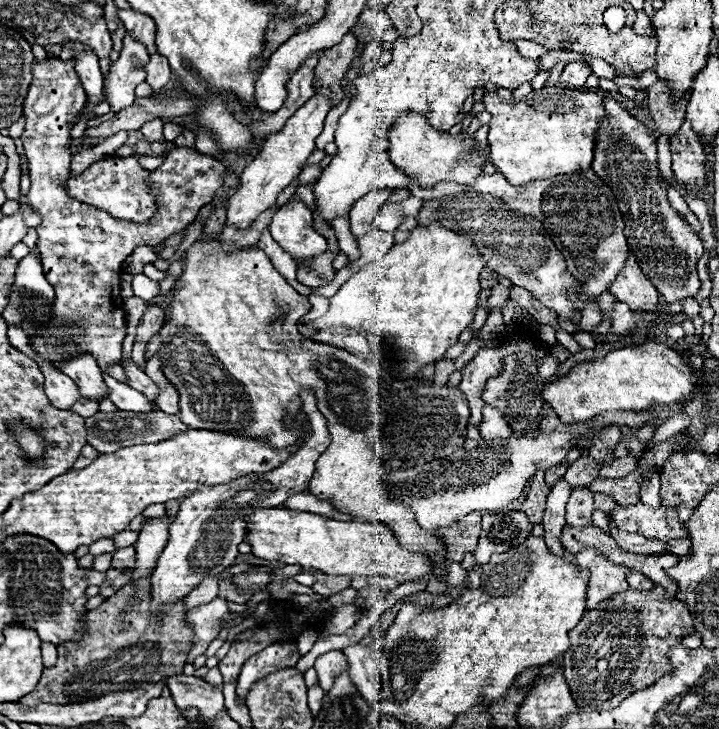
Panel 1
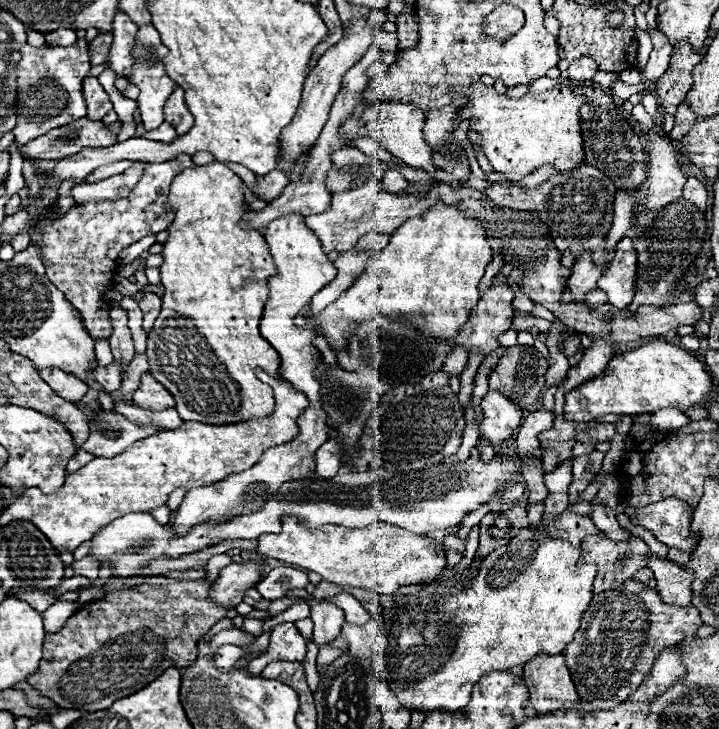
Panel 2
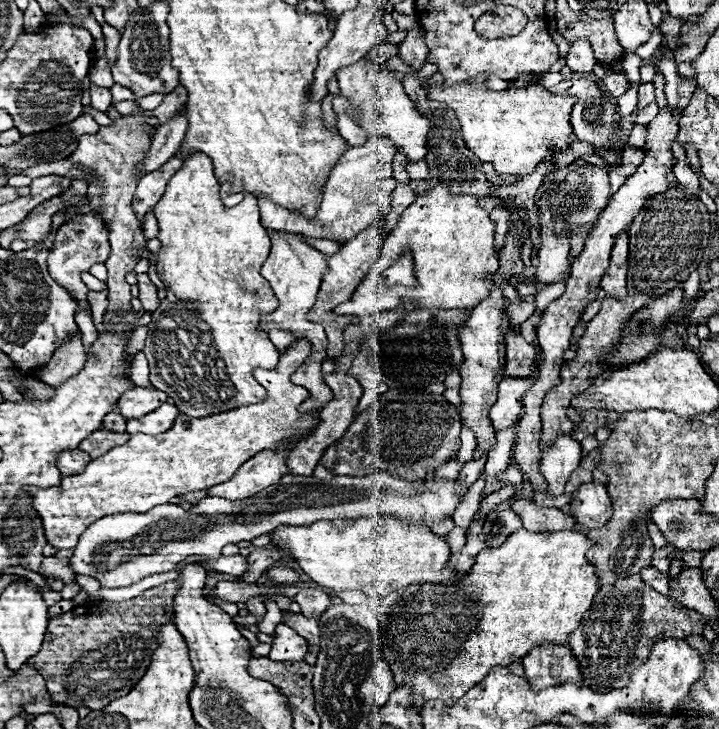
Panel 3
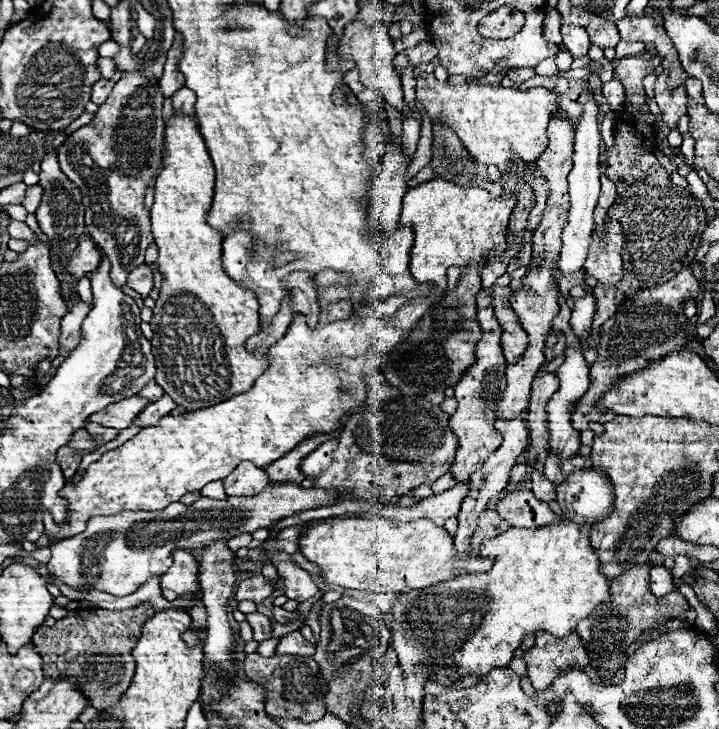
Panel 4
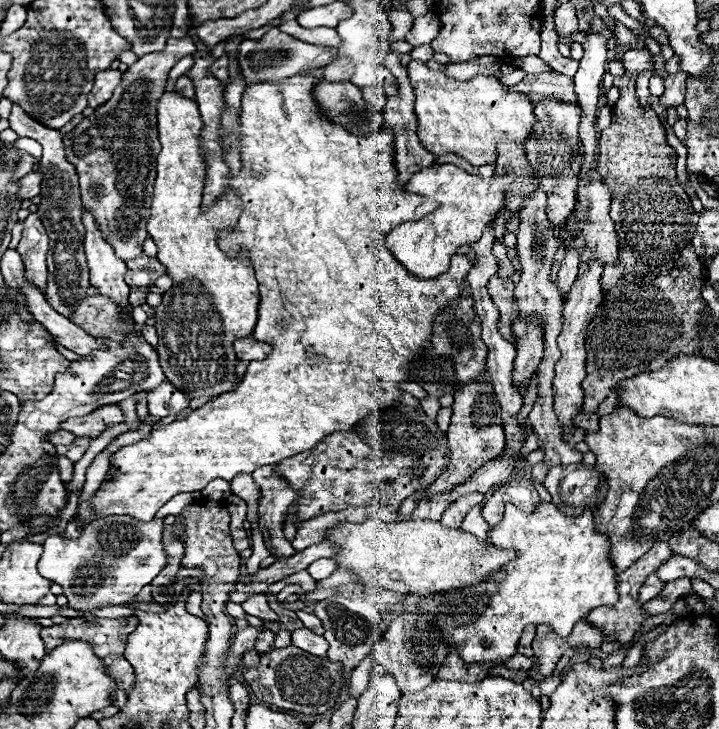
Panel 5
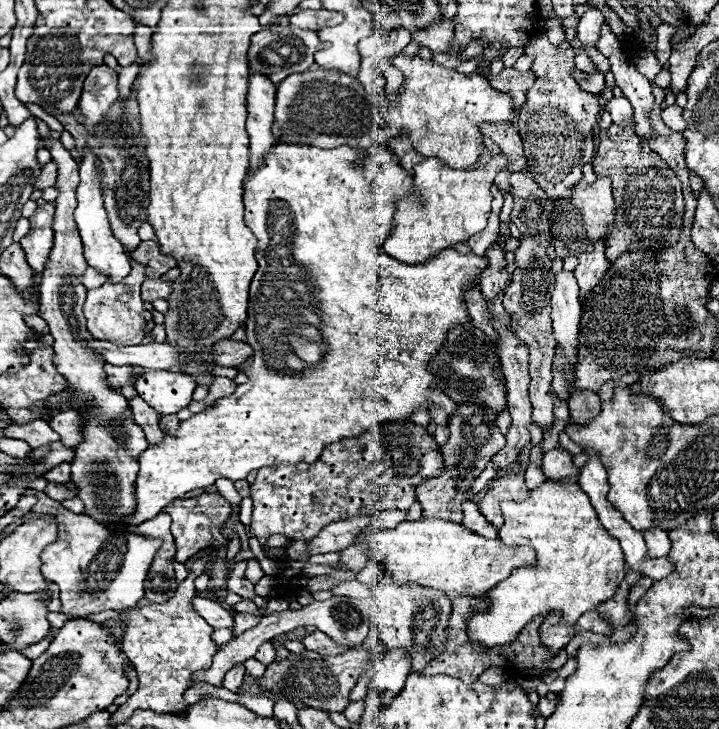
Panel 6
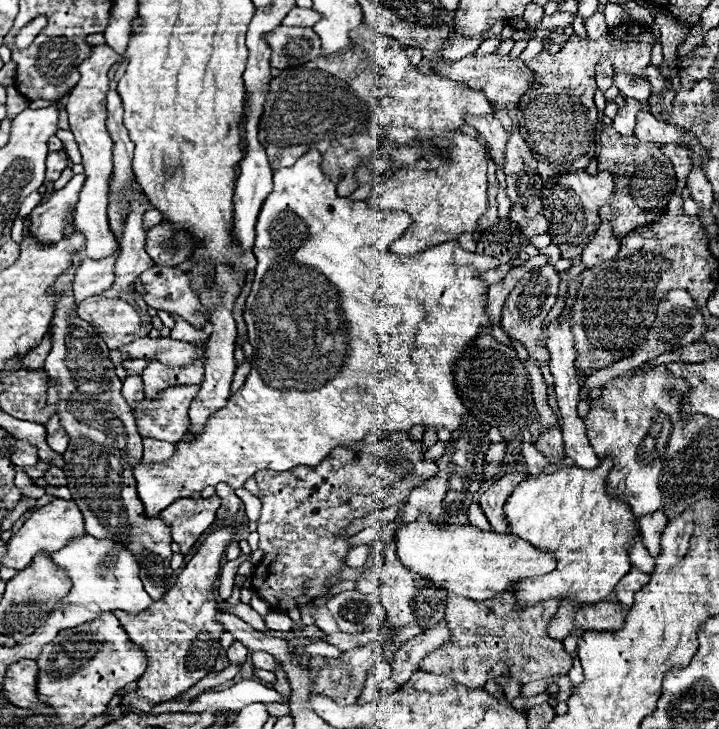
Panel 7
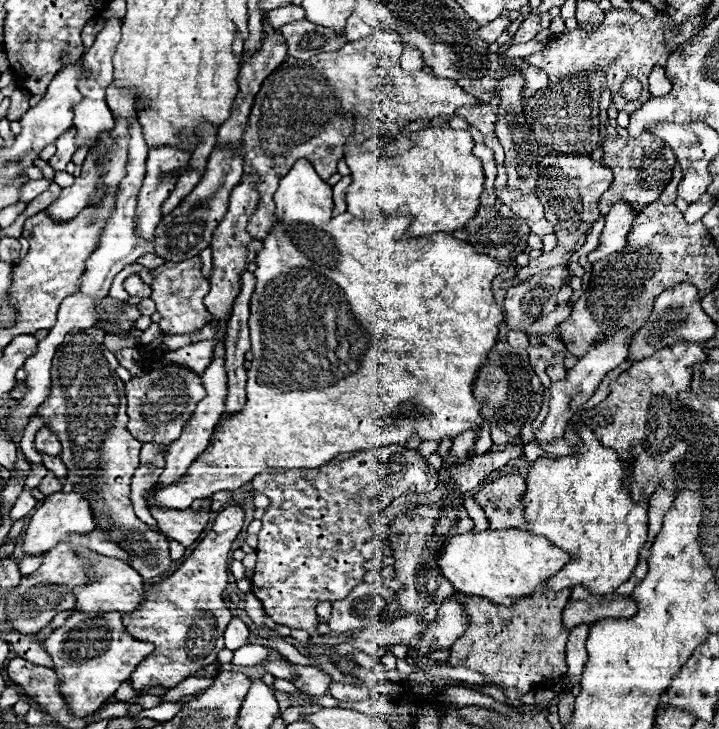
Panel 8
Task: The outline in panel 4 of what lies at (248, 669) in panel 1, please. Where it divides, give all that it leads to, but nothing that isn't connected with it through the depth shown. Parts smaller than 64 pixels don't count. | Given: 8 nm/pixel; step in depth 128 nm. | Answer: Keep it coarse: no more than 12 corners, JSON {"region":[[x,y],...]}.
{"region":[[300,632],[280,638],[276,656],[312,656],[316,646],[306,642]]}

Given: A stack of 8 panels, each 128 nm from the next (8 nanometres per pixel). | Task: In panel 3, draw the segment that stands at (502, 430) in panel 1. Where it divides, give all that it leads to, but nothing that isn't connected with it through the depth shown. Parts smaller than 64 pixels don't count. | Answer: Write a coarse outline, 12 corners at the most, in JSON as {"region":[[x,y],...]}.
{"region":[[506,378],[490,406],[494,430],[516,426],[532,378]]}

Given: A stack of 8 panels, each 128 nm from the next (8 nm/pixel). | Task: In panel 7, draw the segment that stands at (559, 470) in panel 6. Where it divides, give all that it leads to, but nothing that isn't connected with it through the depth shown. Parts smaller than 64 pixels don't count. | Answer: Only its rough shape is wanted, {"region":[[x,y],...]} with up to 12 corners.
{"region":[[556,424],[536,448],[558,464],[566,458],[562,430]]}

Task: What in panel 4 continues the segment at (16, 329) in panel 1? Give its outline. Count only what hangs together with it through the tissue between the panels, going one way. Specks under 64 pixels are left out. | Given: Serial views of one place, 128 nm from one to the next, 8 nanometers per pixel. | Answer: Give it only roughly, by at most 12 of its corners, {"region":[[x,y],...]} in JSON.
{"region":[[90,304],[72,306],[62,318],[60,352],[72,352],[82,338]]}

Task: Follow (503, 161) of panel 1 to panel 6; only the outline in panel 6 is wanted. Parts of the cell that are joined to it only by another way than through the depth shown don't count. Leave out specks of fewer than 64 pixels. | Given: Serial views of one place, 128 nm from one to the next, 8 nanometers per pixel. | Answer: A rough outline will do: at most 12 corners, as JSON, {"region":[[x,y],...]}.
{"region":[[402,54],[398,102],[316,68],[276,92],[272,132],[360,150],[408,136],[468,168],[480,124],[516,124],[478,72]]}

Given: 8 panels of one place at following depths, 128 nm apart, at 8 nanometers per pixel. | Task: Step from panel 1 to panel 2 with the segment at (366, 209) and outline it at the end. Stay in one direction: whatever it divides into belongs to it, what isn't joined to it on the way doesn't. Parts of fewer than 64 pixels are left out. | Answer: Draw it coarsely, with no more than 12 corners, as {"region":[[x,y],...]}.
{"region":[[396,170],[386,172],[382,188],[388,192],[402,192],[408,188],[404,176]]}

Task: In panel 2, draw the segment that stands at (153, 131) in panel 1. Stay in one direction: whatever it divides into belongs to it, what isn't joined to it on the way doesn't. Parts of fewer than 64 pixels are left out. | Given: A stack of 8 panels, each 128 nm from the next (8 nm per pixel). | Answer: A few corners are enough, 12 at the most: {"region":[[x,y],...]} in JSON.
{"region":[[152,24],[134,46],[130,82],[140,88],[142,126],[164,122],[174,90],[164,70],[168,48]]}

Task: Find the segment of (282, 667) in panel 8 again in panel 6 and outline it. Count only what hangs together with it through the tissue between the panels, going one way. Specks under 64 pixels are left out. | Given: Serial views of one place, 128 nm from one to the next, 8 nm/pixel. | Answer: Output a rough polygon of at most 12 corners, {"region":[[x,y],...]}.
{"region":[[272,642],[262,644],[256,660],[264,664],[274,662],[276,650]]}

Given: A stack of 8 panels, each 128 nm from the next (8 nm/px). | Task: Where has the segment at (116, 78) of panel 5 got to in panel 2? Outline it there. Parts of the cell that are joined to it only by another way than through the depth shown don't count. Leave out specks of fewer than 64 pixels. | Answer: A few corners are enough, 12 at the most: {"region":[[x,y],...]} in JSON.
{"region":[[94,76],[84,78],[88,120],[112,110],[108,94]]}

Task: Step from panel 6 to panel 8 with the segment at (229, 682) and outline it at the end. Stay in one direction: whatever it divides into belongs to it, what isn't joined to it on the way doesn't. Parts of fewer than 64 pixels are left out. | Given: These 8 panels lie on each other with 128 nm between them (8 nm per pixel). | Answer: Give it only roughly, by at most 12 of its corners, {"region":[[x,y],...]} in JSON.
{"region":[[232,618],[226,628],[226,648],[246,646],[248,626],[240,618]]}

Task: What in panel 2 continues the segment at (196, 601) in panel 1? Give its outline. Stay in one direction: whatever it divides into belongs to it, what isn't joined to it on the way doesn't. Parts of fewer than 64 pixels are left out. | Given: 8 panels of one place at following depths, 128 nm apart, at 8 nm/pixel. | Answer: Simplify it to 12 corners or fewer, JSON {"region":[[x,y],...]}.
{"region":[[216,554],[204,568],[204,580],[216,582],[222,568],[232,562],[226,554]]}

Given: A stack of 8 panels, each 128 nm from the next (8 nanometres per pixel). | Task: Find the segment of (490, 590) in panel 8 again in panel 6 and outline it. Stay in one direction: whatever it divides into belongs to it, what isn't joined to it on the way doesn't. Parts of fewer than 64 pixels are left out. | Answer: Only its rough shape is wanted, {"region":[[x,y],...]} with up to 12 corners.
{"region":[[442,518],[372,528],[364,546],[396,584],[484,596],[528,546]]}

